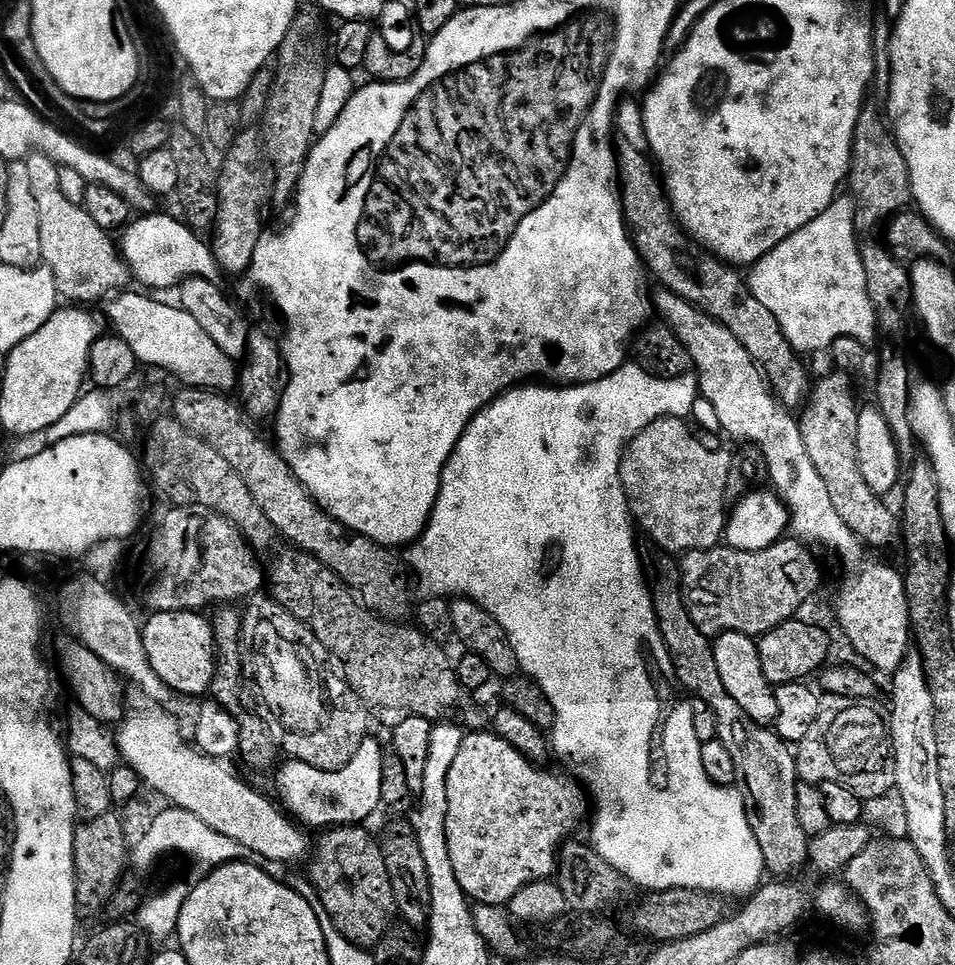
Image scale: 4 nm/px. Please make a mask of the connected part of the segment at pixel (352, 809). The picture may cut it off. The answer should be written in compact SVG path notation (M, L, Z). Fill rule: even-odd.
M367 736L351 762L340 771L322 771L301 760L287 759L276 774L279 803L303 827L330 830L365 823L364 820L381 807L384 755L384 748L374 736Z

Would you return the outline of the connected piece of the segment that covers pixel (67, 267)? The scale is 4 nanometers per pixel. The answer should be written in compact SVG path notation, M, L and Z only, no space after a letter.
M43 153L28 156L26 166L38 209L41 261L54 274L59 295L68 302L88 302L84 300L108 298L127 289L129 268L118 251L117 241L112 241L113 237L94 223L83 206L72 204L70 198L62 194L62 182L58 182L60 168Z

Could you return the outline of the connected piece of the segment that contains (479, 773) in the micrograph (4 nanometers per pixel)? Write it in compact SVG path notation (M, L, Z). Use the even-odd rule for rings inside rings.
M469 731L454 758L454 766L450 766L450 778L446 778L446 838L454 874L469 901L480 906L504 906L518 890L536 880L547 880L557 871L558 853L584 816L586 792L568 776L543 772L543 767L525 758L495 731L487 731Z

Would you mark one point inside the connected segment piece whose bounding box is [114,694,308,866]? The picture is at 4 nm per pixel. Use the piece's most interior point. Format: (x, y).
(149, 740)

